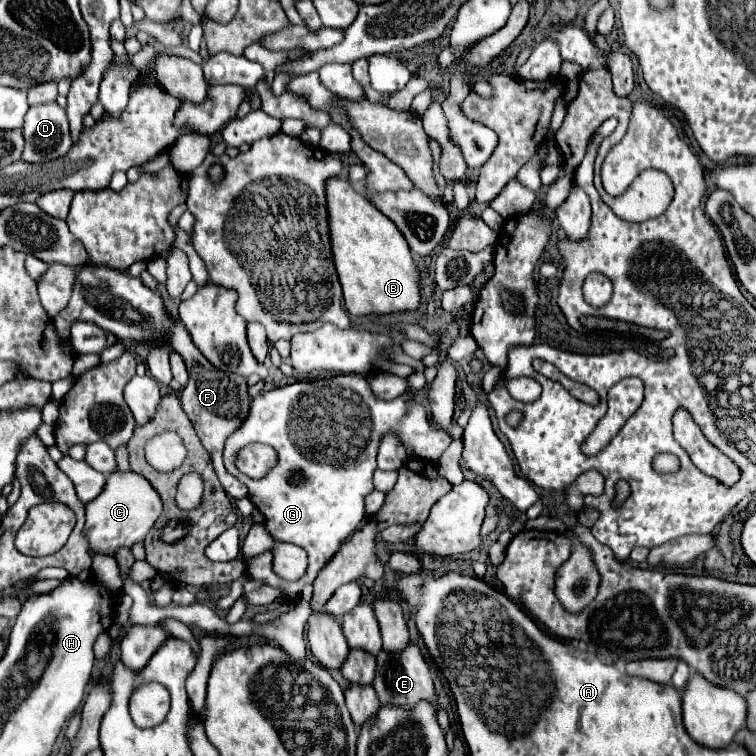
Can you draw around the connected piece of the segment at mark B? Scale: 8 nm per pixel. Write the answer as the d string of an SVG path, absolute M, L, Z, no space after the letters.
M345 178L329 182L327 196L335 268L349 314L369 316L415 312L421 304L419 270L413 262L409 244L397 226L373 208L365 196L359 196Z

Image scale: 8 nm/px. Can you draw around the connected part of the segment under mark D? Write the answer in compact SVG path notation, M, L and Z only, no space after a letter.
M57 102L35 104L25 116L25 162L45 162L61 158L73 146L65 108Z

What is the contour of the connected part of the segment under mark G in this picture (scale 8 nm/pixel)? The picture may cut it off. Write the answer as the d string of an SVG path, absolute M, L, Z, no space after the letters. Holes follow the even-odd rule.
M339 374L339 376L319 378L311 382L295 382L283 388L263 392L257 398L253 398L253 408L249 410L249 418L245 420L245 424L241 424L241 428L235 434L229 436L225 444L225 468L249 488L249 498L265 516L265 528L271 534L271 538L279 542L297 544L309 556L307 572L295 582L283 580L273 572L273 552L265 552L253 558L253 564L249 566L251 576L255 580L263 580L273 588L281 588L281 598L275 604L297 600L303 586L315 582L319 570L329 562L331 556L339 550L339 546L347 540L347 536L353 534L361 524L361 520L365 518L365 510L363 510L365 496L375 490L373 472L367 472L367 454L377 454L381 438L389 432L393 432L399 438L409 458L415 456L419 460L429 460L429 462L437 462L443 450L453 440L445 430L437 428L431 422L427 410L419 402L409 398L409 392L401 394L391 402L383 402L373 396L365 376L361 374ZM253 442L269 444L279 454L279 464L263 480L253 480L235 466L238 451Z

